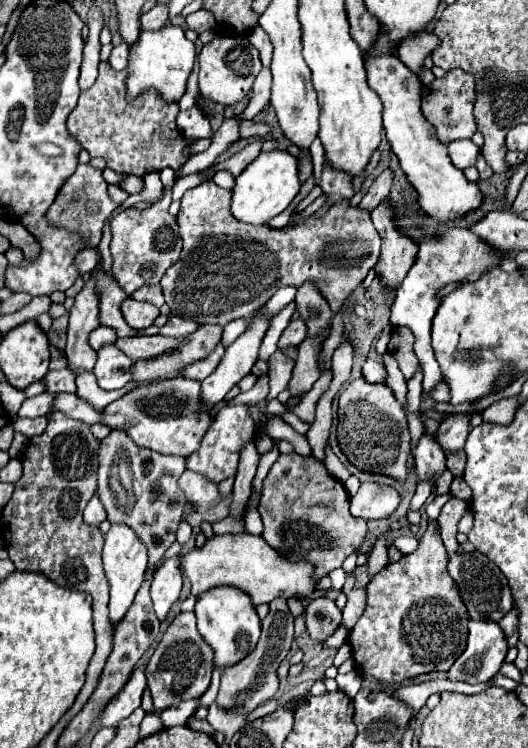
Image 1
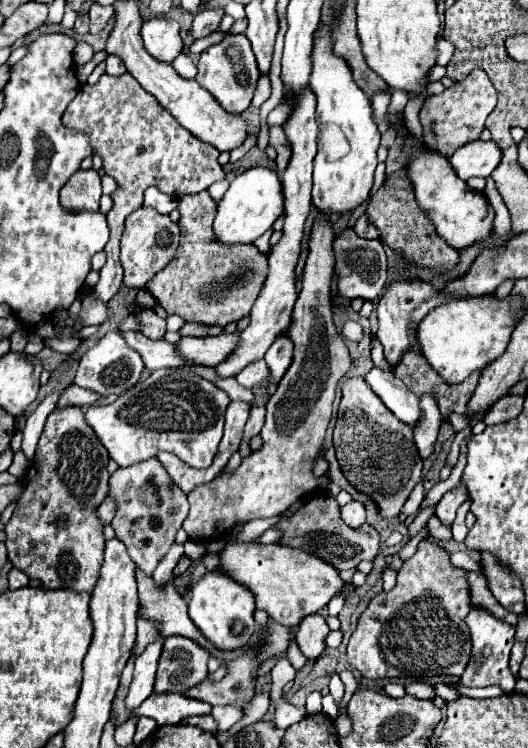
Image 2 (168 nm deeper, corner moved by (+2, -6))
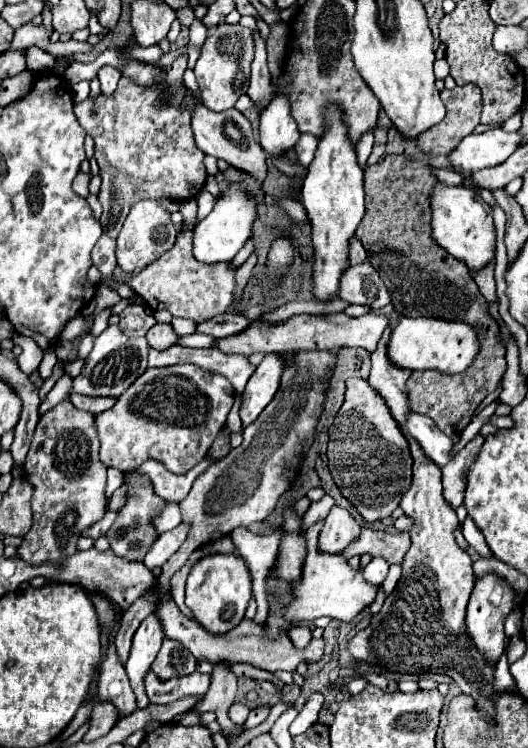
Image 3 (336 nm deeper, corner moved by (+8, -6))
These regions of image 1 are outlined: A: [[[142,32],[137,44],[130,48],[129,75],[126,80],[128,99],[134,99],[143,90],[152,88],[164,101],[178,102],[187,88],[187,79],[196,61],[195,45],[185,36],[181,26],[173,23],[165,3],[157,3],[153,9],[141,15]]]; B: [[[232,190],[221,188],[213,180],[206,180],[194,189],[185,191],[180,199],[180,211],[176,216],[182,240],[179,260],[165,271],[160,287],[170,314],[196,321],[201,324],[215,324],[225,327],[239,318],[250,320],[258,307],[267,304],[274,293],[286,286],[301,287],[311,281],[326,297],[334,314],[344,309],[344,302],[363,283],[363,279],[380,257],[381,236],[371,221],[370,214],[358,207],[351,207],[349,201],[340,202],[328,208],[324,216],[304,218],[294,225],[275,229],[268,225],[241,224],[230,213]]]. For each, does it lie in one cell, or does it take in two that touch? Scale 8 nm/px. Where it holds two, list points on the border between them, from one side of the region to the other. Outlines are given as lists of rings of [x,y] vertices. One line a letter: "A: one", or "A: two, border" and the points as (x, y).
A: two, border (170, 21), (168, 20), (156, 29), (142, 30)
B: one

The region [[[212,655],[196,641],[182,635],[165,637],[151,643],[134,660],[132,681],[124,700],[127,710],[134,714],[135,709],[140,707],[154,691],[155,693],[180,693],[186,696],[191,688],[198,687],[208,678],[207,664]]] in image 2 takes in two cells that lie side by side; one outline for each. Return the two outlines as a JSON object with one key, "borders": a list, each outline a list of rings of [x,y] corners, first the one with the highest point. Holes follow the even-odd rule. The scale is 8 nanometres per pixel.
{"borders":[[[[182,635],[165,637],[156,671],[155,693],[180,693],[186,696],[191,688],[198,687],[208,678],[207,664],[212,655],[208,649],[201,647],[190,637]]],[[[164,638],[155,641],[155,643],[151,643],[151,645],[148,645],[145,651],[134,660],[132,681],[124,700],[124,702],[126,702],[126,708],[131,714],[134,714],[135,709],[140,707],[143,701],[154,692],[156,671],[163,642]]]]}

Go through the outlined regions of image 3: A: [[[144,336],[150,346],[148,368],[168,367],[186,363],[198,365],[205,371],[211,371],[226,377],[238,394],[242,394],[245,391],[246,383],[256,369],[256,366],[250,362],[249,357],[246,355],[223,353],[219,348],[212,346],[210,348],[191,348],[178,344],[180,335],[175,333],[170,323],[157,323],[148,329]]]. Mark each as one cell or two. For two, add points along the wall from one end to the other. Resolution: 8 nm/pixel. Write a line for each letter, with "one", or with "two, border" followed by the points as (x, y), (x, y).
A: two, border (177, 344), (163, 350), (150, 348)

